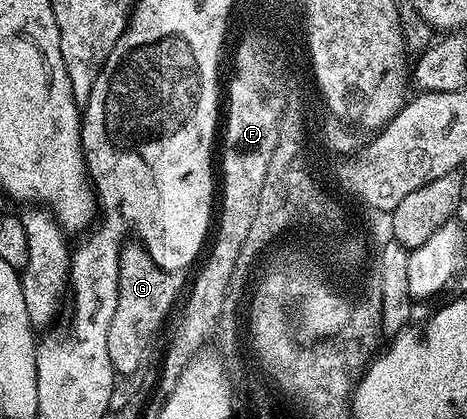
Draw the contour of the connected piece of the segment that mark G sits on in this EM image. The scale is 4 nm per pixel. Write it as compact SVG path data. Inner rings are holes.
M136 241L125 242L120 249L120 264L118 265L118 305L114 305L114 317L110 317L110 329L106 333L106 349L110 349L110 361L117 376L135 376L143 368L145 360L149 358L148 350L164 323L164 318L172 311L176 298L180 295L180 283L175 274L164 271L150 257L144 246Z

